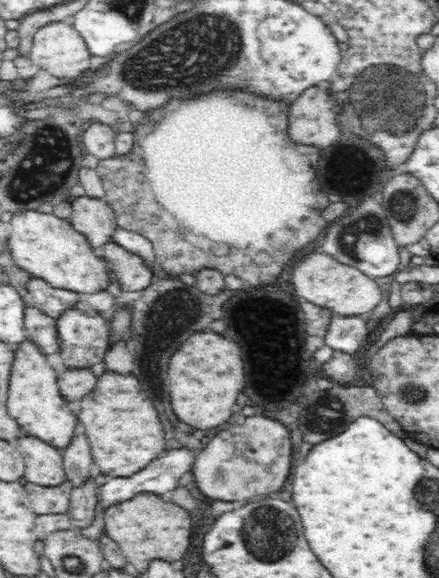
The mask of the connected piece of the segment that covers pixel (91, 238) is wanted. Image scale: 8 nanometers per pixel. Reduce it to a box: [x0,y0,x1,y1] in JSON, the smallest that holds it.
[69,195,116,251]

